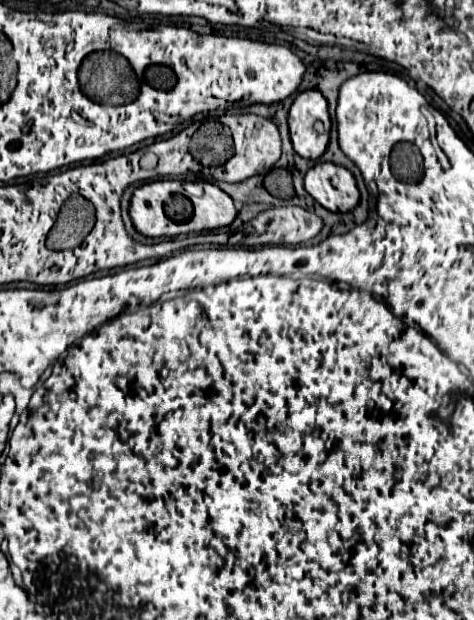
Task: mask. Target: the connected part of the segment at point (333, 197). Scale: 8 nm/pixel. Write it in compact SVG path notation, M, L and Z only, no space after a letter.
M319 162L305 174L305 190L331 212L349 212L359 202L353 174L333 162Z

